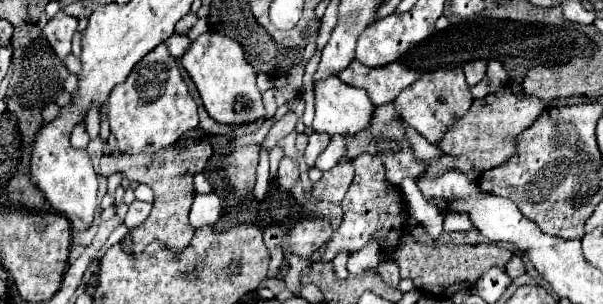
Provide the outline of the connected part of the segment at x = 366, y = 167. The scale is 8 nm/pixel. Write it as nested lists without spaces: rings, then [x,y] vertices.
[[[360,154],[356,160],[352,160],[352,164],[356,168],[356,174],[341,203],[344,218],[342,218],[340,228],[334,232],[334,236],[326,244],[322,262],[332,262],[334,256],[340,252],[358,252],[374,240],[380,246],[380,254],[382,254],[382,262],[378,264],[376,274],[386,282],[386,286],[398,288],[400,274],[398,274],[398,266],[394,260],[394,250],[398,250],[402,236],[406,232],[406,222],[410,218],[408,204],[404,200],[402,190],[392,186],[384,178],[384,166],[380,158],[372,154]]]

